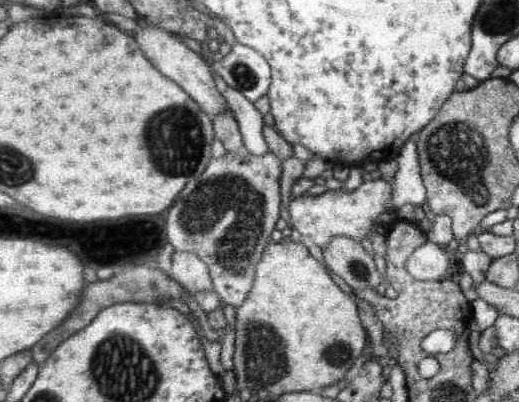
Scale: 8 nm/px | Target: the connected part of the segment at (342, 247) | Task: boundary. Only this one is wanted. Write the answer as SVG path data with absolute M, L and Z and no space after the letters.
M336 236L322 249L325 266L337 274L353 290L376 288L382 282L375 261L352 238Z

